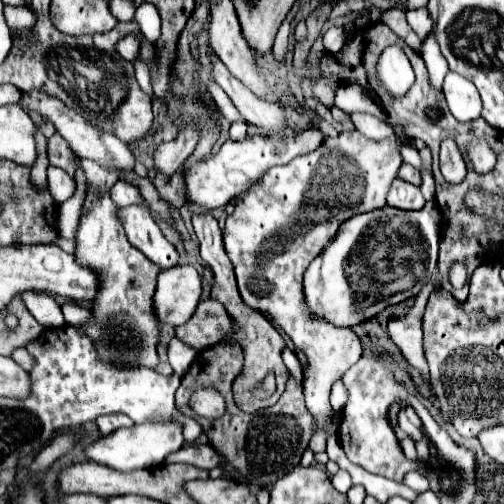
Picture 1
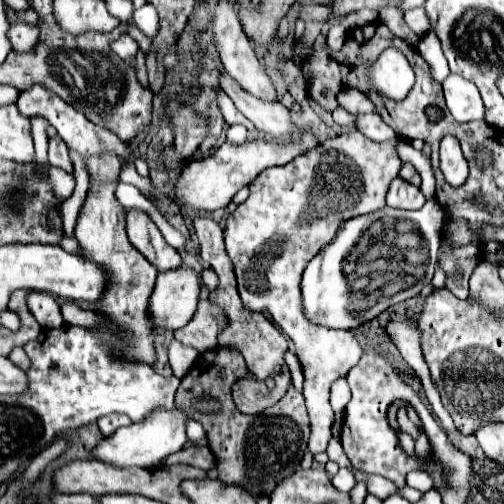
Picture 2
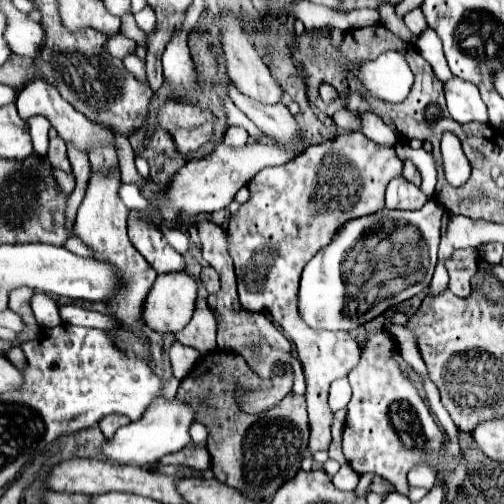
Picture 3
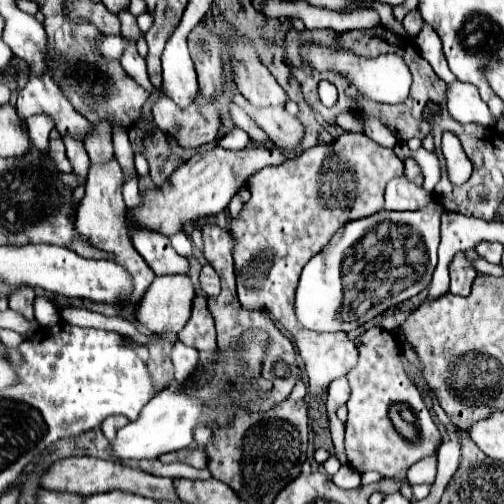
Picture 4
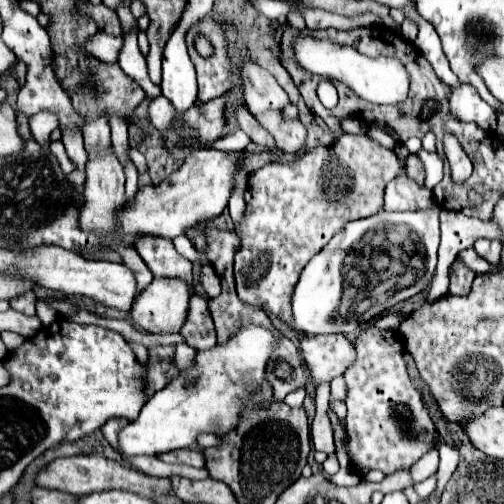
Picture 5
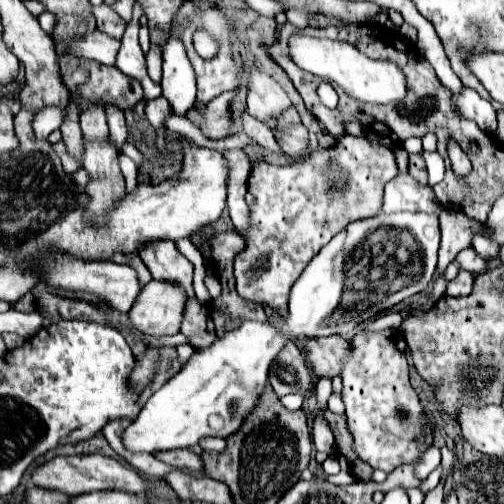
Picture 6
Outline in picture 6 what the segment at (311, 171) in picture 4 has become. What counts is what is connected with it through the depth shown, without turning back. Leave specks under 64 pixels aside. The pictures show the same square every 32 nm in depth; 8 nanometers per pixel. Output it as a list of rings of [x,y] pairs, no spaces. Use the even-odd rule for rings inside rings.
[[[350,134],[342,136],[334,148],[318,150],[302,162],[294,162],[286,166],[260,162],[258,166],[254,166],[248,178],[248,190],[256,198],[254,206],[250,206],[252,228],[246,236],[246,250],[238,254],[234,262],[238,294],[250,302],[270,306],[276,312],[284,314],[288,304],[288,292],[292,284],[298,280],[298,276],[304,272],[312,256],[316,256],[320,248],[326,246],[350,222],[380,214],[384,184],[392,180],[396,174],[398,174],[398,166],[390,148],[384,148],[382,144],[374,144],[364,136],[350,136]],[[340,336],[308,340],[304,342],[304,348],[306,360],[310,362],[316,378],[334,378],[336,374],[340,374],[340,368],[348,356],[348,342]]]

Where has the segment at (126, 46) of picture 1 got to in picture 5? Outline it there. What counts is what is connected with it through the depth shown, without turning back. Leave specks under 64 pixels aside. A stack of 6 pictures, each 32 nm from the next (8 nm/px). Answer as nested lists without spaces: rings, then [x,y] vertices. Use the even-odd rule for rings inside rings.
[[[96,32],[88,38],[88,42],[82,46],[82,52],[90,58],[98,58],[100,62],[114,64],[118,58],[118,52],[122,48],[122,38],[112,38],[108,34]]]

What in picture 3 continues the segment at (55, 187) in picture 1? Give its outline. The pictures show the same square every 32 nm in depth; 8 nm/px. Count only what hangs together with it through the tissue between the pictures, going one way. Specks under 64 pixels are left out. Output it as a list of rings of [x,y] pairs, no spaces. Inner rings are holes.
[[[54,170],[54,178],[56,178],[56,182],[58,182],[58,186],[60,186],[62,192],[70,194],[74,190],[74,184],[76,184],[74,182],[74,174],[66,174],[62,170]]]

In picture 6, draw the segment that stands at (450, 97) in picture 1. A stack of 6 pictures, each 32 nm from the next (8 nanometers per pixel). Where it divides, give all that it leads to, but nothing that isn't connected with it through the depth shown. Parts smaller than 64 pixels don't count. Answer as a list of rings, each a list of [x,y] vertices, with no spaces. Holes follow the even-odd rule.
[[[464,88],[460,96],[454,96],[454,104],[468,120],[474,120],[480,128],[484,128],[484,132],[496,132],[496,110],[478,92]]]

